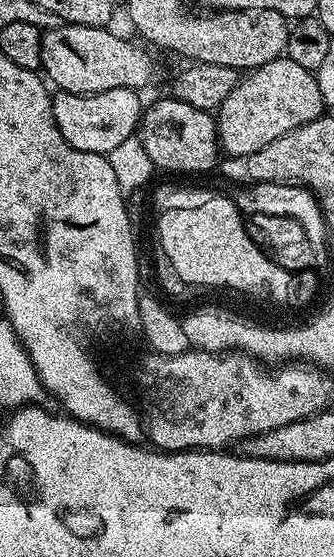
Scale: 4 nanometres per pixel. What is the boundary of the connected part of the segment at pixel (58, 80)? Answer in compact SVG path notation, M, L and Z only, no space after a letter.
M62 23L46 27L42 33L41 70L58 91L77 95L95 95L108 89L133 87L143 89L154 79L154 63L142 51L137 51L126 39L113 35L105 27L85 27Z

